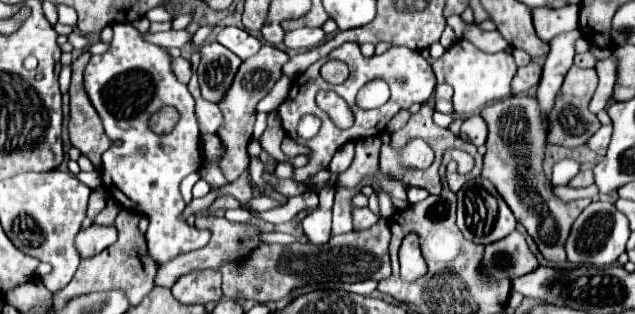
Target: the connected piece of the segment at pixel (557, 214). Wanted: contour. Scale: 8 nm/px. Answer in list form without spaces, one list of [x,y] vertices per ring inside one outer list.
[[[512,95],[498,103],[486,105],[480,115],[488,123],[488,151],[484,155],[482,175],[496,185],[514,217],[526,227],[528,235],[538,245],[544,259],[552,263],[566,263],[568,259],[564,245],[570,235],[572,223],[592,199],[562,203],[552,195],[552,185],[542,173],[546,133],[544,125],[540,123],[540,107],[536,105],[536,99],[528,95]]]

